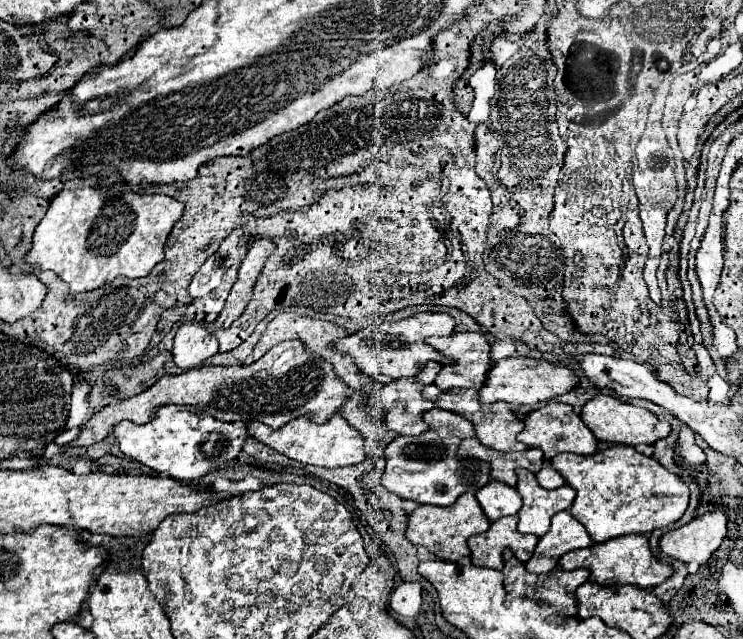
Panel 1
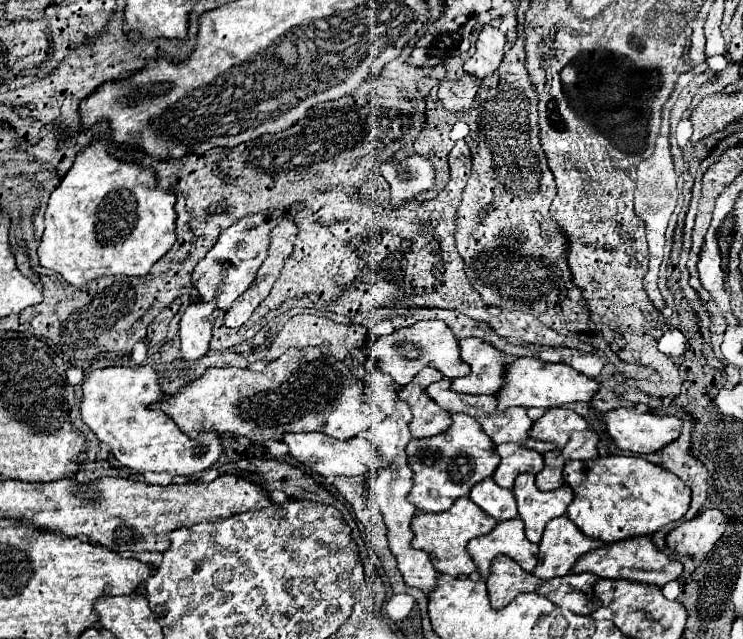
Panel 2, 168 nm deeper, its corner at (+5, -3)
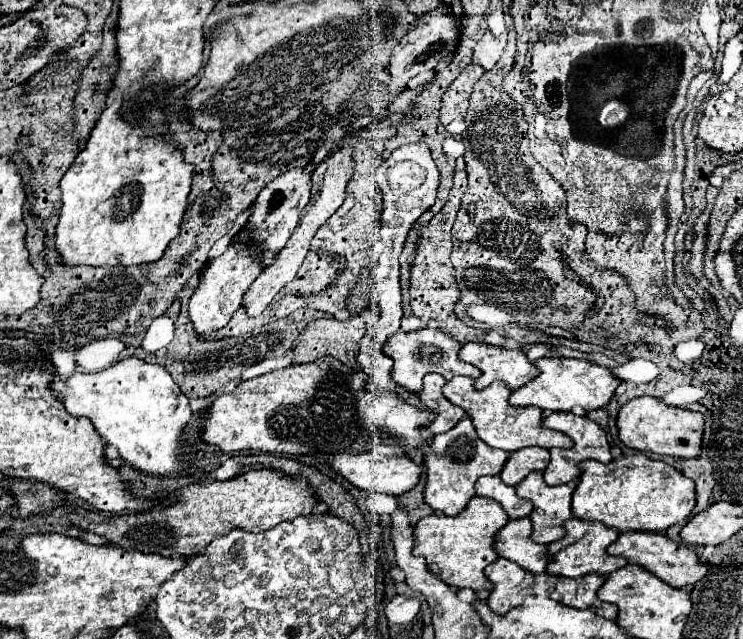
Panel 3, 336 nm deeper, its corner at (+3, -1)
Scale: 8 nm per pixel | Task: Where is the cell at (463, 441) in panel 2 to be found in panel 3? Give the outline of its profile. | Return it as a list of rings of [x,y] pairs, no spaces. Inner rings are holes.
[[[463,417],[453,429],[447,433],[439,433],[433,437],[431,445],[425,449],[425,473],[427,473],[427,483],[423,489],[425,503],[433,511],[441,511],[445,515],[455,515],[461,513],[467,505],[467,501],[475,495],[475,481],[477,477],[483,475],[499,475],[507,461],[507,453],[501,449],[493,449],[485,445],[471,423],[469,417]]]

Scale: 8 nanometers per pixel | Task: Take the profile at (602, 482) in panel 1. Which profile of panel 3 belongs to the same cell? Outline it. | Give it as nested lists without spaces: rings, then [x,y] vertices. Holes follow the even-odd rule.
[[[623,455],[611,463],[583,461],[581,477],[573,493],[573,515],[585,521],[599,521],[619,533],[665,531],[685,521],[695,507],[695,483],[675,467],[645,455]]]

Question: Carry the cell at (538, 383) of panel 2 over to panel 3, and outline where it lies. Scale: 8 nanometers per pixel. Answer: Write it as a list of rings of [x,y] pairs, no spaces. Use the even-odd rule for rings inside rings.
[[[543,357],[543,359],[535,361],[535,367],[539,369],[539,375],[511,393],[511,397],[509,397],[511,405],[521,405],[521,407],[535,405],[545,411],[587,413],[587,411],[605,407],[619,385],[619,379],[613,377],[605,367],[599,367],[599,365],[583,361],[583,359],[561,359],[561,357],[547,359],[547,357]]]

